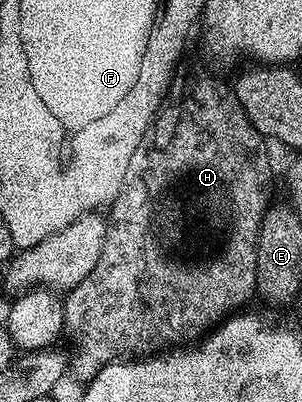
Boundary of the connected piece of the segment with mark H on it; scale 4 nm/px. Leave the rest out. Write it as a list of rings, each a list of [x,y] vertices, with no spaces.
[[[178,74],[176,78],[170,82],[165,101],[161,104],[161,110],[157,112],[157,116],[153,118],[153,125],[149,128],[149,133],[145,137],[141,150],[131,156],[131,165],[127,165],[127,173],[123,177],[121,192],[118,193],[117,198],[113,200],[111,210],[107,215],[109,228],[107,229],[107,237],[103,245],[103,253],[99,253],[99,261],[95,265],[95,269],[91,269],[89,278],[79,281],[79,285],[68,292],[63,299],[65,305],[65,331],[67,335],[70,335],[70,337],[77,342],[77,348],[74,349],[73,355],[71,351],[71,375],[74,375],[77,379],[82,379],[82,381],[95,378],[109,363],[120,360],[130,353],[149,353],[154,349],[165,349],[170,345],[181,345],[186,341],[200,340],[202,337],[208,335],[217,324],[225,322],[230,315],[240,312],[242,308],[244,308],[241,306],[243,306],[253,294],[256,296],[259,291],[257,286],[257,246],[261,241],[261,223],[265,220],[265,212],[268,211],[271,206],[271,198],[269,199],[269,151],[265,148],[265,143],[267,144],[266,136],[262,135],[261,131],[249,120],[247,113],[241,107],[241,102],[237,100],[234,88],[230,86],[230,84],[228,87],[223,80],[216,79],[213,75],[180,75],[181,74]]]

